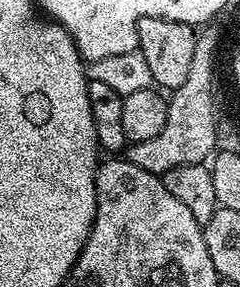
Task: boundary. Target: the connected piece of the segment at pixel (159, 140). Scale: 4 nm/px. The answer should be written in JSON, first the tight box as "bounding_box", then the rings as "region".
{"bounding_box":[125,31,217,178],"region":[[[200,31],[195,37],[195,53],[193,62],[189,65],[189,78],[185,78],[182,86],[170,93],[167,101],[165,130],[161,130],[157,138],[147,140],[144,144],[131,144],[126,149],[125,158],[133,162],[133,166],[141,166],[141,170],[149,170],[160,178],[169,170],[173,170],[173,166],[204,163],[217,148],[215,92],[211,89],[214,80],[215,36],[211,32]]]}

